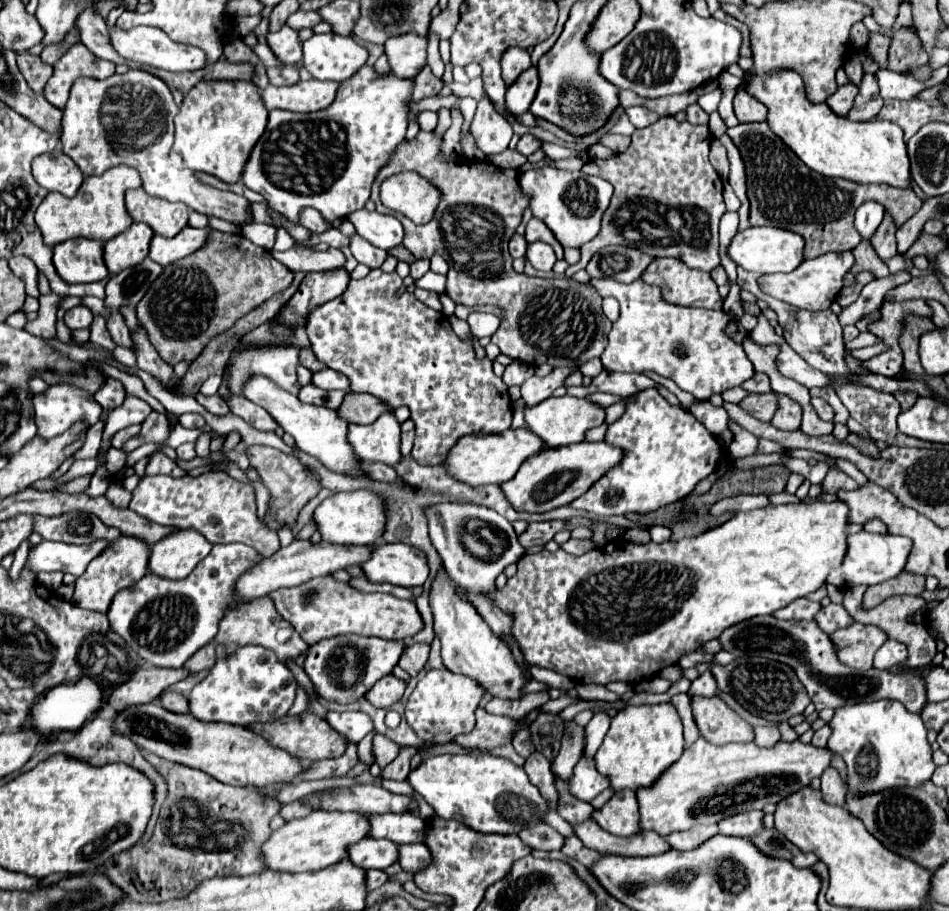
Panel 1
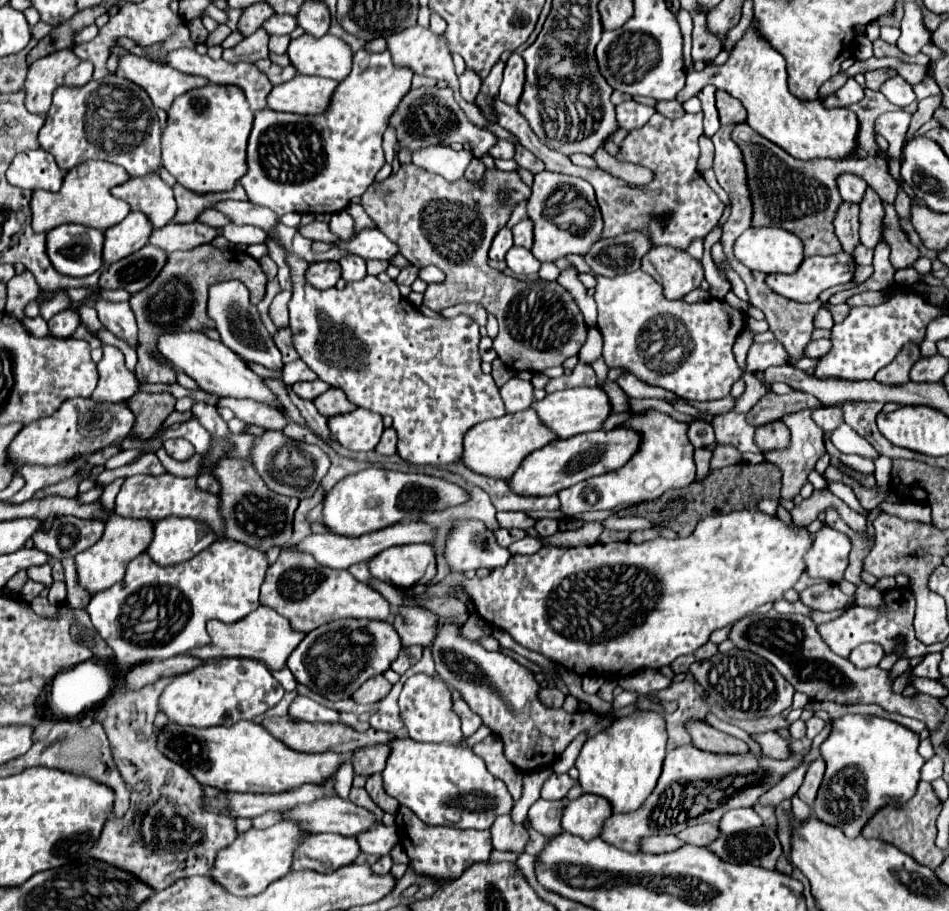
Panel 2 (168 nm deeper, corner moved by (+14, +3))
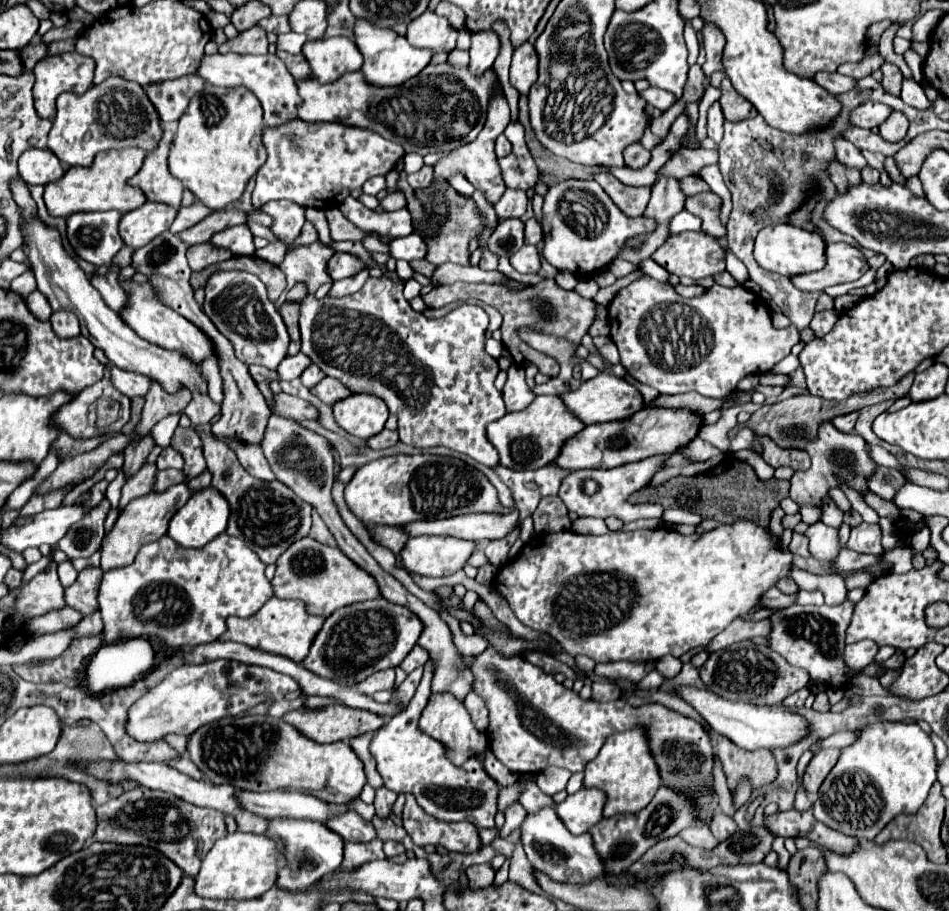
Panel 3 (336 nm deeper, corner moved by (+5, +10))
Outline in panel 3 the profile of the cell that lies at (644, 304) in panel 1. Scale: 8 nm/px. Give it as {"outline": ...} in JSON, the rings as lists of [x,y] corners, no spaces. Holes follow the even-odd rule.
{"outline":[[[649,275],[623,287],[615,299],[609,303],[609,329],[611,339],[619,349],[621,365],[639,383],[655,387],[663,395],[677,395],[697,391],[705,397],[721,399],[737,389],[737,383],[751,373],[771,371],[783,357],[791,353],[791,347],[799,343],[799,331],[789,325],[785,329],[775,329],[771,325],[769,305],[753,291],[737,285],[733,289],[713,285],[703,295],[685,299],[675,293],[671,285],[659,283]]]}

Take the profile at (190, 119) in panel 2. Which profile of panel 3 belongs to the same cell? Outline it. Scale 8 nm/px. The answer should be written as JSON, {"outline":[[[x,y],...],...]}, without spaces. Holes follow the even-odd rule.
{"outline":[[[207,83],[203,91],[191,97],[187,111],[179,119],[179,129],[175,133],[169,151],[169,169],[209,209],[215,211],[223,209],[243,195],[247,181],[257,173],[257,169],[267,159],[265,147],[261,143],[261,131],[263,131],[263,109],[259,105],[259,99],[247,87],[225,89]]]}

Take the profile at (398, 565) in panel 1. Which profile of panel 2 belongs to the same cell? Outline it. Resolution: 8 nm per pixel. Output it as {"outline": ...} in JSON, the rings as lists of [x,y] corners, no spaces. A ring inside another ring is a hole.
{"outline":[[[406,544],[386,548],[370,562],[374,578],[402,590],[428,584],[436,576],[436,554],[430,544]]]}

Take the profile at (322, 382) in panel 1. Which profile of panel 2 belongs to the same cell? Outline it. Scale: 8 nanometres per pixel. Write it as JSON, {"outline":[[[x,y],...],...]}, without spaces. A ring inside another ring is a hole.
{"outline":[[[302,360],[284,364],[284,368],[282,368],[282,382],[288,386],[292,386],[298,380],[314,380],[314,378],[316,378],[316,374],[306,364],[302,364]]]}

